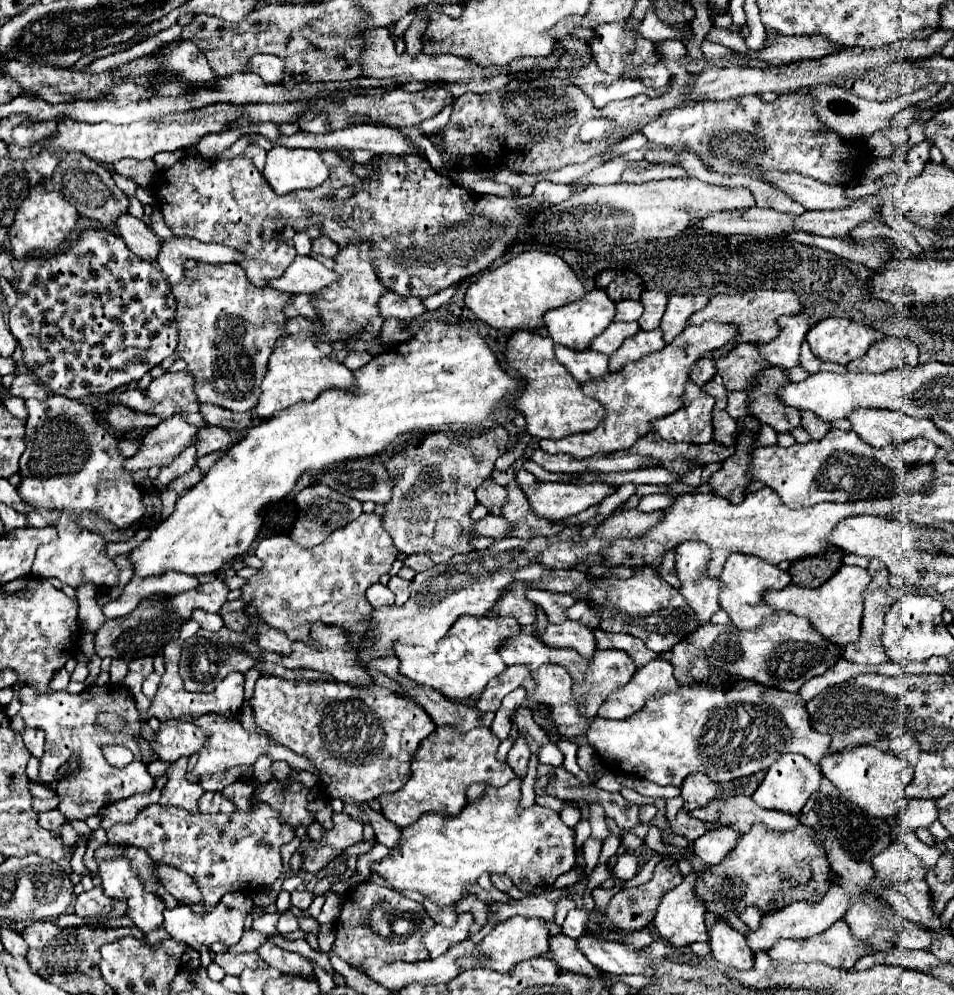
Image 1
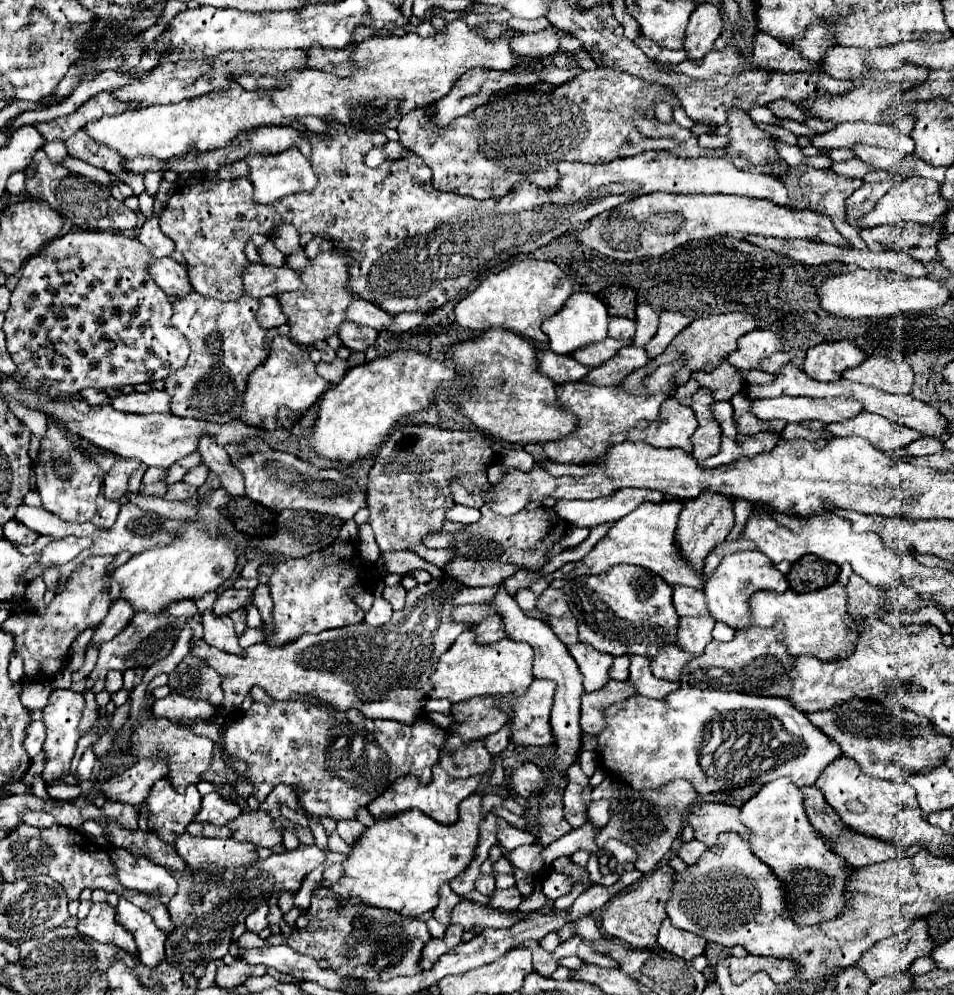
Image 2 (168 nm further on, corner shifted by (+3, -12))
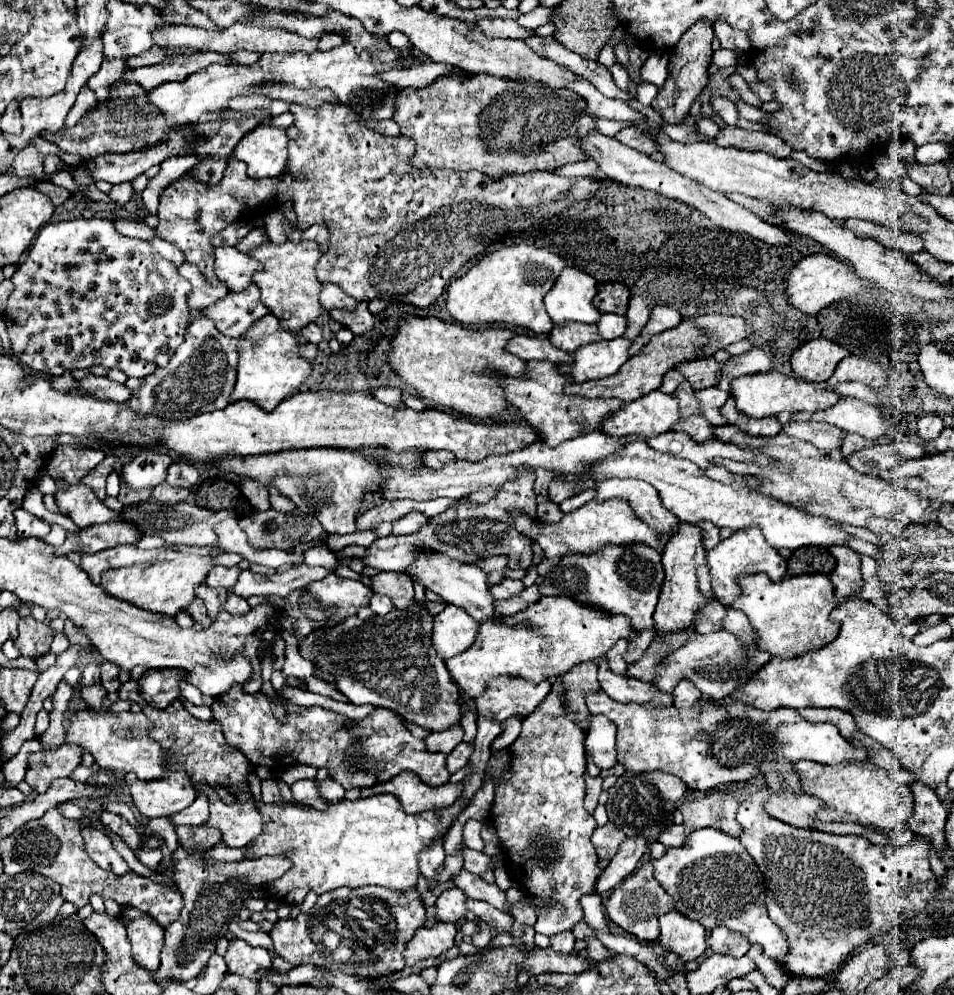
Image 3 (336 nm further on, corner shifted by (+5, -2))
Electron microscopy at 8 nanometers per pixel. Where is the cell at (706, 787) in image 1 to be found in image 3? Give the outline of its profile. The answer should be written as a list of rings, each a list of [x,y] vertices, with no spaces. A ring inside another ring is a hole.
[[[654,770],[648,774],[632,774],[626,772],[618,778],[618,782],[608,790],[608,818],[614,822],[628,838],[644,836],[648,844],[656,842],[658,836],[672,826],[672,812],[676,810],[676,802],[684,796],[686,784],[682,778],[674,774],[666,774],[662,770]]]

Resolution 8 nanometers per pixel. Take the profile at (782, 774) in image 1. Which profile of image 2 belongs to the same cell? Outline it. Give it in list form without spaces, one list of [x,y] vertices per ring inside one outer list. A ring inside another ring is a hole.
[[[780,778],[762,786],[762,790],[740,808],[740,822],[750,830],[750,850],[758,856],[782,882],[784,900],[788,900],[790,918],[796,926],[816,926],[836,918],[844,906],[844,890],[852,866],[824,842],[810,826],[804,814],[804,794],[792,786],[788,778]]]

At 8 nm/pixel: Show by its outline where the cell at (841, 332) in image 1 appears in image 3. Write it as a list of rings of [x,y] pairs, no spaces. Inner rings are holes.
[[[816,338],[800,346],[792,354],[790,364],[794,374],[800,378],[810,382],[826,382],[834,374],[836,364],[846,356],[850,356],[850,350],[844,346],[826,338]]]

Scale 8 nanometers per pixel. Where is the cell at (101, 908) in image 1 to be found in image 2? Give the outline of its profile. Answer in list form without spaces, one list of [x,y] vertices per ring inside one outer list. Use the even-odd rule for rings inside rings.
[[[92,904],[88,916],[84,920],[78,922],[78,930],[90,938],[94,938],[96,942],[102,944],[114,944],[122,950],[126,950],[128,954],[132,954],[138,960],[138,952],[136,952],[136,944],[132,934],[116,920],[116,908],[112,908],[110,904]]]

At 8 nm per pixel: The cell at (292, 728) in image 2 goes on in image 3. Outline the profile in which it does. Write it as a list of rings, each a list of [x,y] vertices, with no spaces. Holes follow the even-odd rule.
[[[234,686],[230,692],[214,698],[212,714],[222,724],[226,742],[238,748],[252,766],[268,766],[270,770],[296,764],[326,768],[330,778],[342,784],[344,790],[368,788],[392,780],[400,772],[414,772],[428,786],[446,784],[450,778],[446,754],[428,752],[426,742],[416,738],[388,708],[376,708],[362,720],[350,720],[320,706],[296,706],[290,700],[270,698],[262,692],[244,694],[240,686]],[[274,704],[284,706],[284,722],[274,716]],[[348,722],[352,728],[346,728]]]

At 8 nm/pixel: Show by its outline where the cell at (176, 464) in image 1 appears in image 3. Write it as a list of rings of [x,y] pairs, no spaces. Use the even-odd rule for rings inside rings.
[[[124,482],[120,484],[118,500],[120,500],[124,506],[146,502],[146,500],[150,500],[150,496],[152,496],[152,490],[150,490],[150,488],[146,488],[146,490],[144,490],[144,488],[142,488],[142,490],[132,490],[132,488],[128,488]]]

